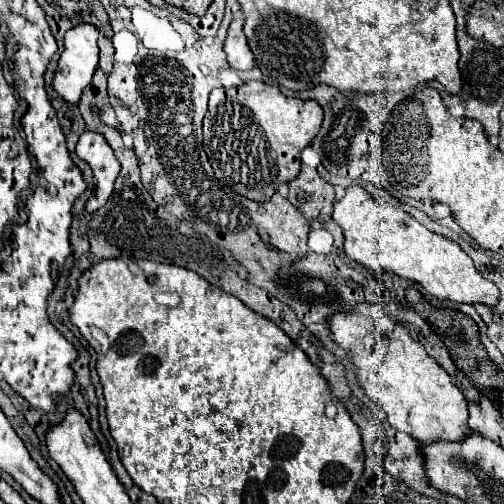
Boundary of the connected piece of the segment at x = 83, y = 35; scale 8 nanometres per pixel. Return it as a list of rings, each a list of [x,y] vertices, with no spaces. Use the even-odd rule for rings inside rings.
[[[77,24],[65,34],[65,50],[57,62],[53,88],[71,104],[77,104],[91,86],[99,66],[99,30],[93,24]]]

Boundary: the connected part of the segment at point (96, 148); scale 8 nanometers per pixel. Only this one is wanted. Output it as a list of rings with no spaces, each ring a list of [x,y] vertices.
[[[91,130],[83,132],[83,136],[77,142],[77,156],[91,164],[93,168],[93,180],[95,180],[95,192],[87,200],[87,210],[95,212],[97,208],[105,206],[107,198],[113,192],[113,184],[117,180],[117,174],[121,172],[121,164],[117,162],[113,148],[105,142],[103,136],[93,134]]]

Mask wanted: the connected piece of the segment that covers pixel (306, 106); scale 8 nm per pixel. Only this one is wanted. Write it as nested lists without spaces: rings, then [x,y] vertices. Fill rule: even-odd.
[[[253,80],[235,88],[215,88],[211,92],[209,110],[203,118],[203,144],[221,184],[245,198],[265,202],[277,192],[279,184],[291,182],[299,174],[299,154],[317,136],[321,122],[323,110],[319,102],[289,98],[279,86]]]

